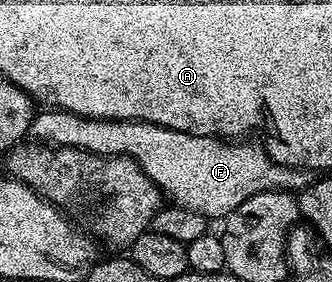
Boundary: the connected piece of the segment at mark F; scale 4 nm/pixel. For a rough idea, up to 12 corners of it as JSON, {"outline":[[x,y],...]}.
{"outline":[[33,114],[37,144],[130,157],[210,221],[313,172],[137,119]]}

